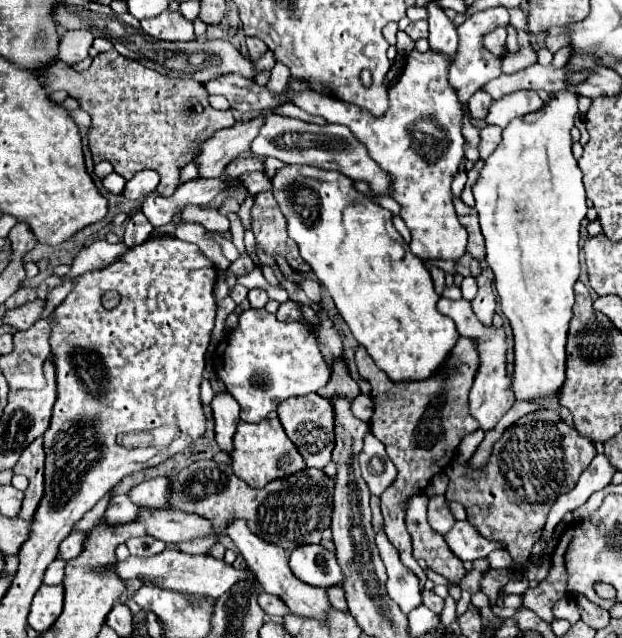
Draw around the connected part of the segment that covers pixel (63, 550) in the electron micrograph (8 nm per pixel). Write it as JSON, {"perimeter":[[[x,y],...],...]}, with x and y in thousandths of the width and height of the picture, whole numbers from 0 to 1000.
{"perimeter":[[[116,834],[100,853],[96,853],[96,871],[103,878],[116,878],[125,868],[132,868],[132,859],[138,853],[138,840],[141,834]]]}

